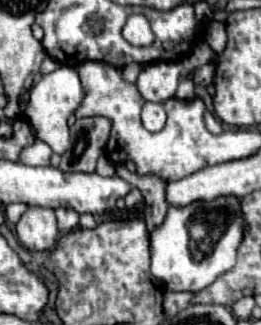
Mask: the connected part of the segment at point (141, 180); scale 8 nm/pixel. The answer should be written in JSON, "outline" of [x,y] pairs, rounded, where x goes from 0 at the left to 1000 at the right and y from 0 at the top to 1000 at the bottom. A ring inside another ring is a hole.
{"outline":[[[475,502],[448,505],[441,523],[456,545],[498,557],[552,600],[552,625],[559,625],[552,680],[567,692],[567,711],[582,711],[598,692],[613,692],[628,680],[636,649],[644,649],[644,625],[636,625],[636,569],[644,569],[644,557],[628,557],[628,545],[598,545],[598,538],[502,532]]]}

